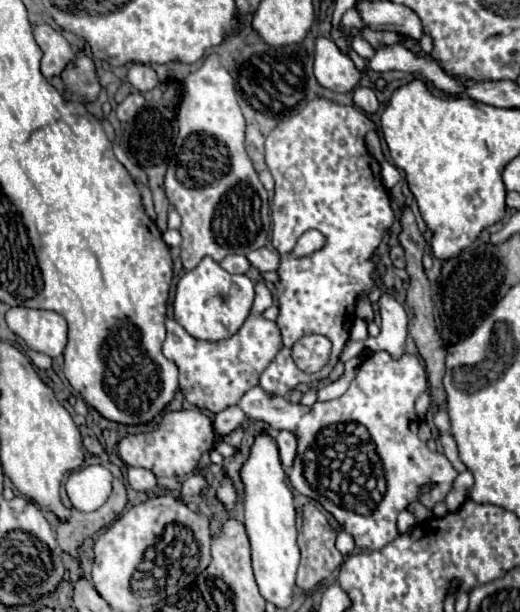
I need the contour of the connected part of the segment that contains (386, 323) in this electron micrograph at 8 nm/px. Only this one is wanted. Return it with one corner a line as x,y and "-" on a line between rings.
388,292
380,296
380,334
376,338
366,338
364,342
348,342
340,360
346,362
362,354
362,348
370,348
374,352
388,352
392,358
400,358
406,352
406,336
408,336
408,316
404,306

